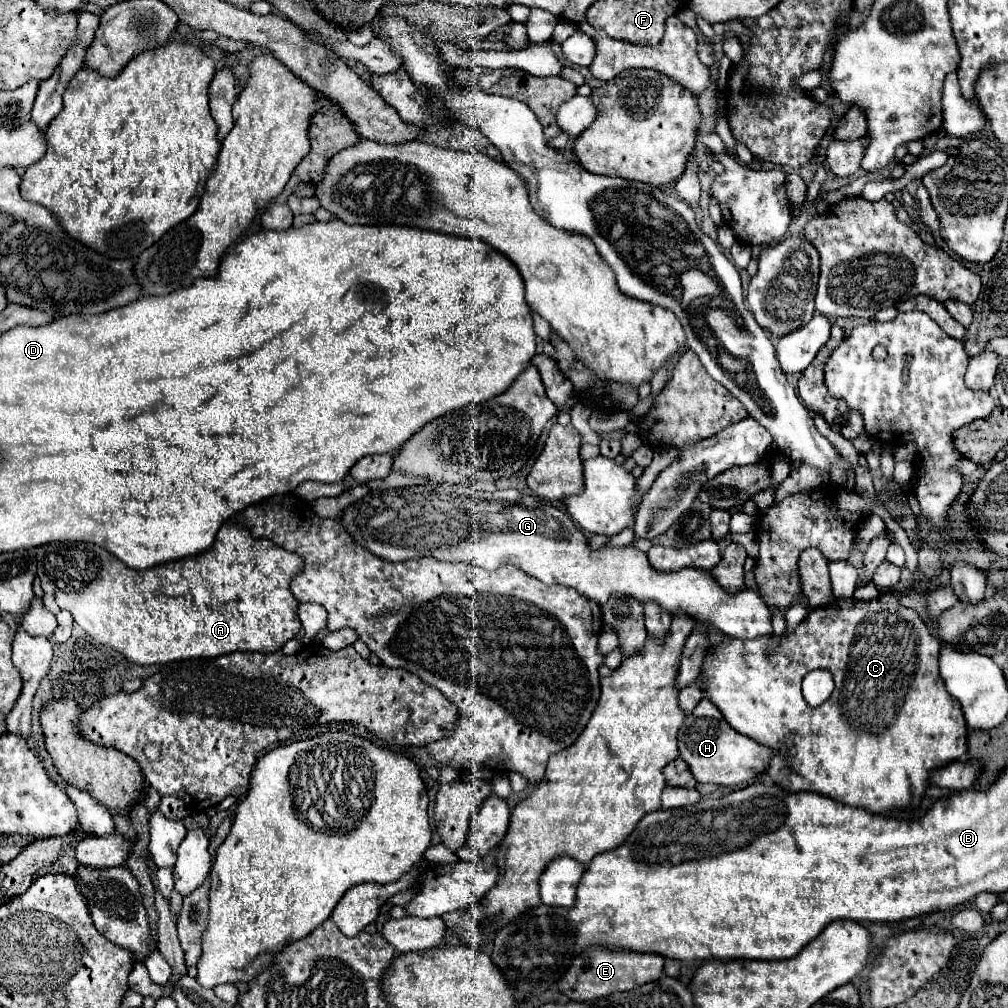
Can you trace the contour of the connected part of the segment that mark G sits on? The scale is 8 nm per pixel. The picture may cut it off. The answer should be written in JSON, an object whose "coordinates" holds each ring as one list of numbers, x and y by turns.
{"coordinates":[[427,483,403,489,387,489,387,491,373,491,355,505,349,505,339,519,347,531,373,555,385,561,407,561,413,557,435,557,439,561,467,561,479,565,483,569,497,569,501,565,515,565,521,571,537,577,545,585,567,585,589,597,591,601,605,605,611,593,633,595,641,603,653,599,665,611,685,611,699,623,709,623,715,629,723,631,733,639,755,639,773,633,771,627,771,609,765,607,761,595,751,589,743,589,737,593,727,593,723,587,713,581,713,577,703,569,685,567,673,573,659,573,655,571,647,555,637,547,611,547,611,549,597,549,591,551,587,547,587,535,571,521,571,517,557,509,555,505,535,497,535,495,521,495,517,489,505,491,477,491,465,485,451,485,451,483]]}

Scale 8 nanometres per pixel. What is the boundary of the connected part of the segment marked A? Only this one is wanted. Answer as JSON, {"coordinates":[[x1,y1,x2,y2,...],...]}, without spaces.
{"coordinates":[[225,523,215,537,215,543,209,551,197,555,197,557,187,557,181,561,169,561,163,565,155,565,151,569,145,571,135,571,129,569,125,563,121,563,115,555,111,555,109,551,105,551,99,545,93,543,77,543,77,541,69,541,69,543,51,543,51,545,41,545,37,547,37,577,41,579,41,587,45,593,51,593,57,601,57,605,61,609,67,609,73,613,73,619,79,627,83,627,85,633,89,633,95,641,119,651,127,661,135,663,135,665,155,665,155,663,171,663,171,661,183,661,183,659,199,659,199,657,219,657,225,653,235,653,235,651,259,651,259,653,275,653,281,651,281,647,293,639,299,629,301,629,301,621,297,617,297,607,299,601,293,597,289,585,291,579,301,573,303,569,303,559,297,553,285,551,279,545,275,545,273,541,267,539,253,539,251,533,243,527,237,527,233,523]]}

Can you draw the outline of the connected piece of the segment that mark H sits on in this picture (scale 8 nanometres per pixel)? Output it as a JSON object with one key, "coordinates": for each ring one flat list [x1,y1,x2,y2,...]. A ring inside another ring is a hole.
{"coordinates":[[701,701,693,717,697,719,685,719,679,731,679,753,681,759,689,765,697,783,717,783,727,787,751,781,755,775,765,773,773,751,729,727,721,711,711,701]]}

